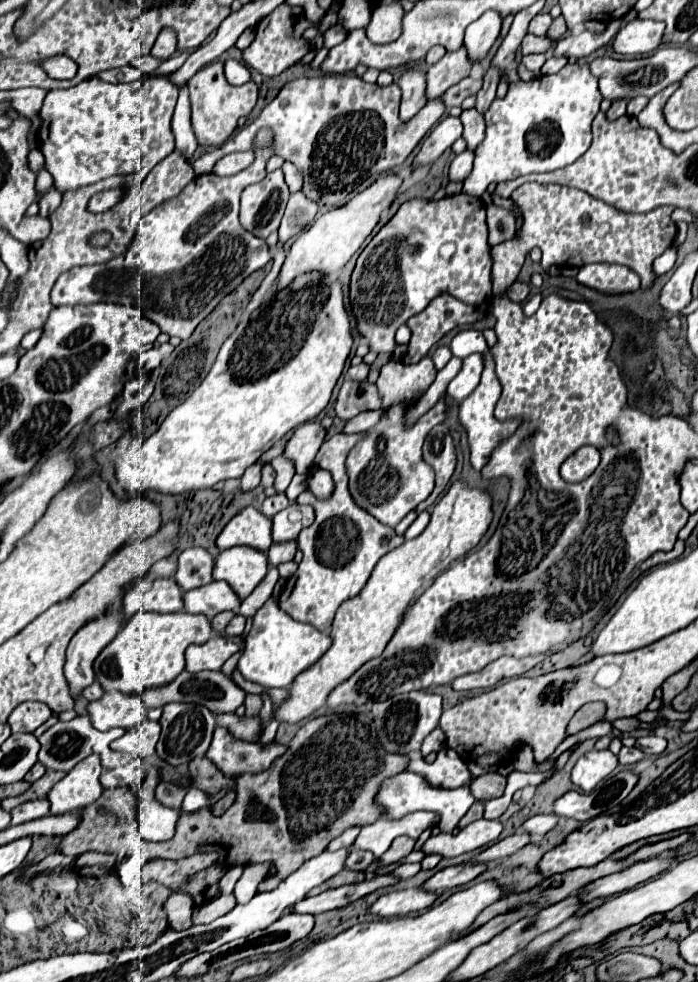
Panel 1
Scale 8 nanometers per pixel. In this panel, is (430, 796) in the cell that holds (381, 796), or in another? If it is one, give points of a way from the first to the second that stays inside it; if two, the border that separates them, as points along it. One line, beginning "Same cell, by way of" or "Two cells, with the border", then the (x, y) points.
Same cell, by way of (406, 796)

